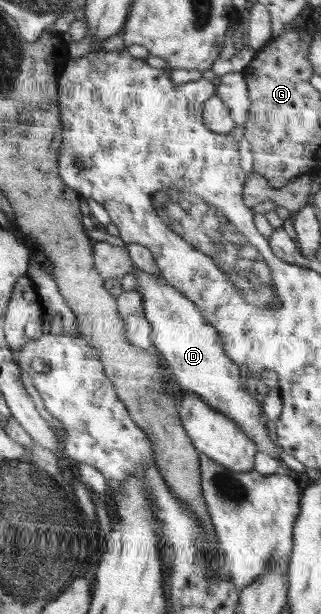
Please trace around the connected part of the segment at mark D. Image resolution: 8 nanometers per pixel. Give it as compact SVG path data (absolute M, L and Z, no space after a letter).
M137 268L131 272L136 276L136 289L145 299L146 317L154 329L153 346L167 361L168 369L174 375L174 383L179 389L198 394L212 409L236 421L248 437L255 441L258 450L269 453L282 467L284 462L279 461L278 447L268 439L266 427L260 421L260 405L242 389L240 371L224 351L219 331L206 320L195 303L179 293L174 286L166 285L165 281L154 277L154 274L144 273Z

